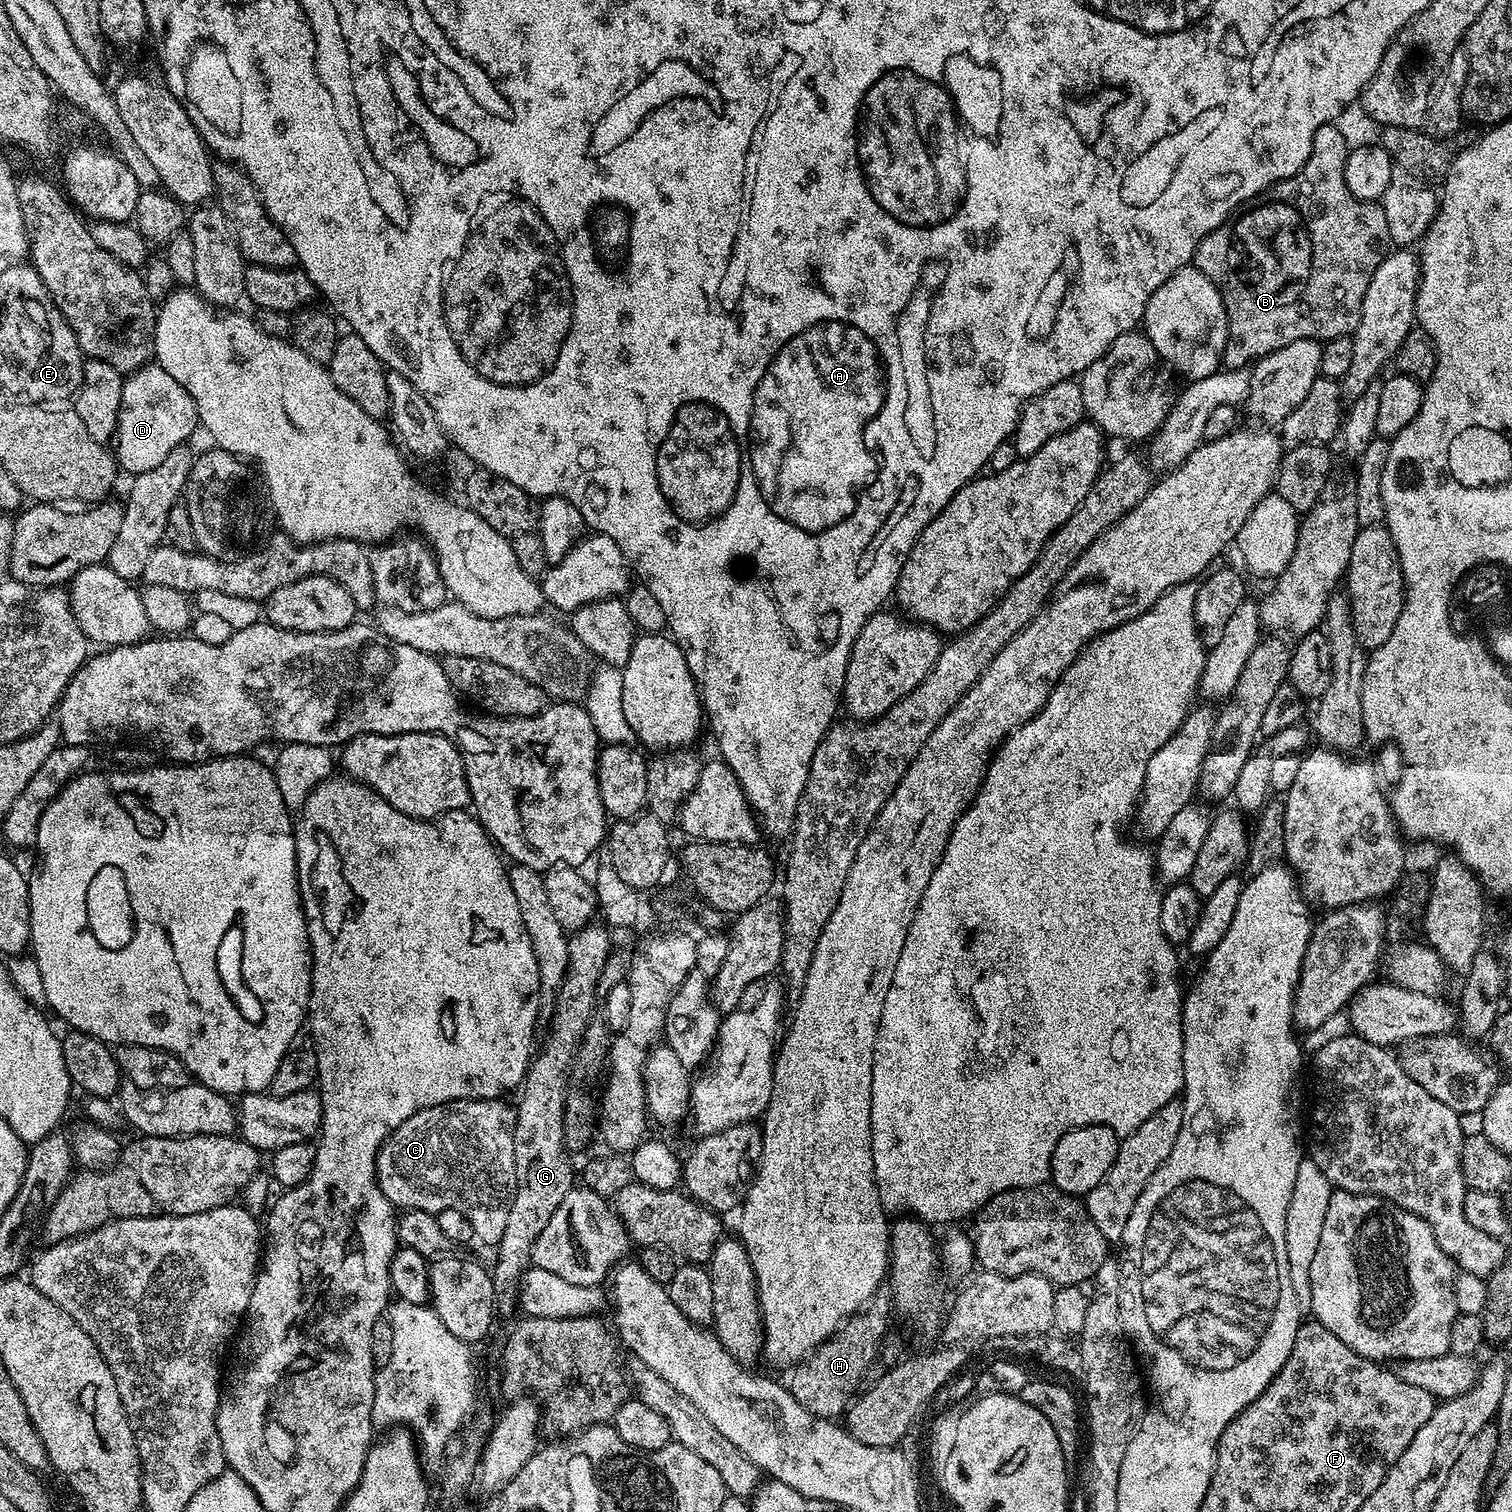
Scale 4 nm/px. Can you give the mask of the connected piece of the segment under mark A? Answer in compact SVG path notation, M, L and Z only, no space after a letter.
M828 324L828 328L816 328L816 332L808 332L808 336L792 340L792 344L780 352L780 360L772 364L768 380L760 384L756 420L752 420L752 424L756 424L752 460L756 460L756 476L760 476L758 490L778 518L798 526L798 530L824 532L855 510L856 488L860 488L860 484L868 480L868 472L872 472L872 460L868 460L864 444L860 444L860 424L876 412L876 404L880 404L880 368L876 368L872 344L868 344L860 332L848 332L848 328Z

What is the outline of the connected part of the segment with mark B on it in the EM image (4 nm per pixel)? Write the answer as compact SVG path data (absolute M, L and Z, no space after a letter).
M1335 123L1323 124L1314 130L1314 142L1310 142L1310 158L1290 178L1278 181L1272 187L1267 188L1265 192L1260 193L1255 200L1251 201L1243 210L1237 211L1228 217L1224 223L1219 224L1202 242L1196 247L1194 257L1194 266L1214 282L1214 286L1222 294L1222 302L1226 306L1226 318L1228 319L1228 337L1224 347L1224 358L1222 361L1225 369L1230 368L1248 368L1260 357L1278 350L1282 346L1290 346L1290 342L1299 340L1319 340L1327 342L1336 339L1339 336L1349 336L1356 331L1360 321L1360 311L1362 310L1362 298L1366 298L1366 286L1370 286L1370 278L1374 278L1374 270L1383 262L1393 247L1390 238L1390 226L1386 226L1386 214L1379 203L1371 200L1359 200L1350 194L1346 186L1344 171L1346 170L1346 158L1350 151L1350 143L1344 137L1344 132Z

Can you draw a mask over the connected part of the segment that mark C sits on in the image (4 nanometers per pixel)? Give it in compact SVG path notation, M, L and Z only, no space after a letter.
M497 1098L495 1100L455 1100L449 1104L439 1104L438 1106L430 1106L429 1108L423 1108L421 1112L415 1112L410 1118L406 1118L406 1122L402 1122L402 1126L398 1126L398 1130L394 1130L390 1133L387 1140L384 1141L384 1145L380 1147L380 1152L376 1155L376 1183L380 1185L382 1194L386 1194L386 1198L400 1210L407 1210L410 1208L417 1208L418 1210L426 1210L427 1212L438 1213L442 1210L462 1210L462 1214L466 1214L466 1218L470 1218L470 1226L474 1226L474 1234L476 1240L479 1243L489 1244L489 1246L495 1246L499 1244L502 1234L506 1231L506 1220L510 1218L510 1206L512 1205L512 1196L516 1192L516 1159L514 1158L514 1134L512 1133L512 1127L516 1124L516 1110L510 1103L507 1104L507 1099Z

